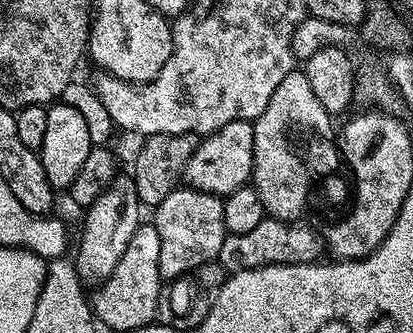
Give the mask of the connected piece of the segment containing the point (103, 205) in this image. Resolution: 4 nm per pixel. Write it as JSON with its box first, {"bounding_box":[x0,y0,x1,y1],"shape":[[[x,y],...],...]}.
{"bounding_box":[76,175,143,287],"shape":[[[119,175],[85,210],[86,222],[82,225],[82,238],[78,241],[78,257],[76,264],[81,282],[94,287],[107,281],[116,271],[116,263],[120,263],[120,255],[128,251],[128,243],[132,243],[132,235],[136,235],[138,226],[143,224],[143,206],[136,195],[136,187],[129,176]]]}

